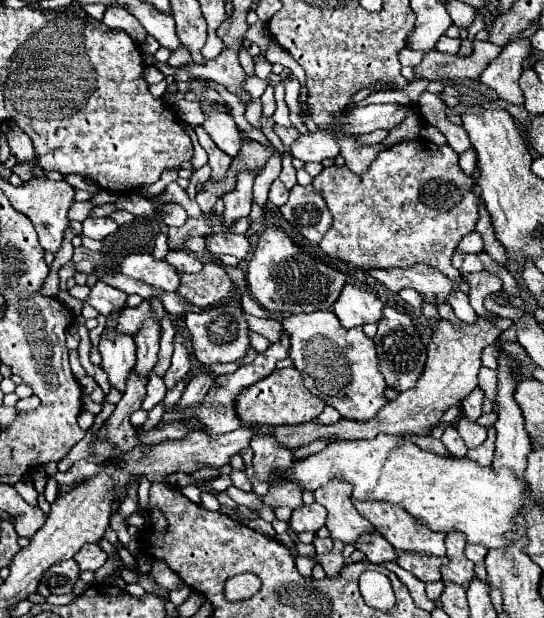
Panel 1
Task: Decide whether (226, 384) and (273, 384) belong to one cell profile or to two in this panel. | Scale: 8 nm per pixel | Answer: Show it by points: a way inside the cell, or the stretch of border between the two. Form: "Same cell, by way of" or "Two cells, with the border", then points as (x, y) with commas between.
Two cells, with the border (244, 425), (236, 411), (236, 397), (243, 393), (246, 387), (251, 387), (254, 383), (261, 381), (276, 368)

